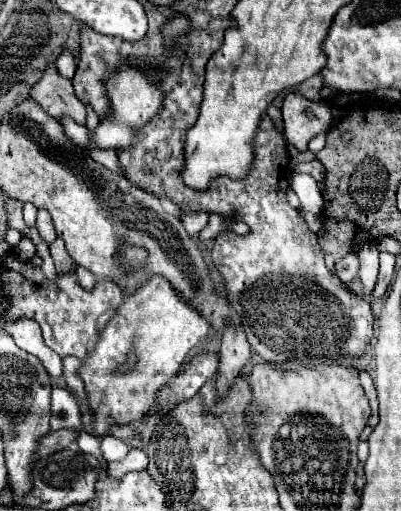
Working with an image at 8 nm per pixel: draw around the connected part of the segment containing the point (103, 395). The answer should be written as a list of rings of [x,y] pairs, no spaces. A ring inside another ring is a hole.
[[[153,275],[117,309],[115,317],[107,323],[93,353],[87,355],[79,373],[89,395],[91,411],[95,415],[93,435],[107,435],[109,423],[131,423],[155,405],[155,391],[163,387],[183,365],[185,355],[209,333],[209,321],[197,307],[185,301],[173,285]],[[127,351],[137,353],[137,365],[125,375],[117,375],[115,367],[127,359]]]

